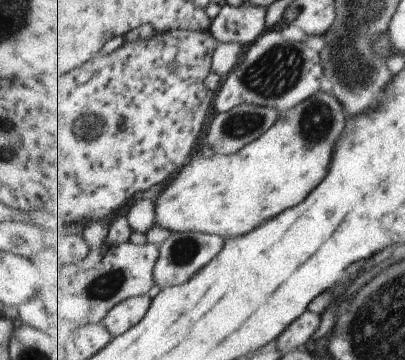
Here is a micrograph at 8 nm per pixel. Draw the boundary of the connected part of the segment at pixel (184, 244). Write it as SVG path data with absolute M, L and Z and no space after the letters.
M171 232L161 244L158 262L154 266L154 281L161 290L185 284L201 268L205 268L223 250L223 238L213 233Z

